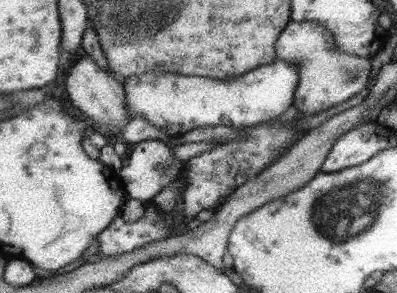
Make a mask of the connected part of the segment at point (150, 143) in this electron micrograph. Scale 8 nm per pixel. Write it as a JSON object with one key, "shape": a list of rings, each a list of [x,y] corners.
{"shape":[[[156,140],[141,141],[129,157],[129,165],[123,167],[117,174],[120,177],[124,191],[129,199],[137,199],[143,203],[153,201],[154,198],[169,187],[171,181],[183,175],[184,163],[175,162],[172,157],[171,147]]]}

